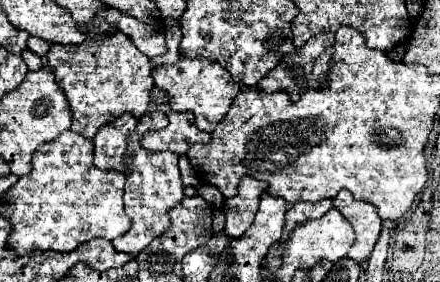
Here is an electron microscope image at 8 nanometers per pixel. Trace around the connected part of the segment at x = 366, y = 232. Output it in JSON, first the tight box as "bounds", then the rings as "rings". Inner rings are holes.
{"bounds":[333,190,381,262],"rings":[[[341,190],[333,198],[333,208],[339,210],[351,222],[357,236],[353,246],[349,248],[349,258],[355,262],[367,260],[381,232],[381,218],[377,214],[377,208],[369,202],[355,202],[349,190]]]}

